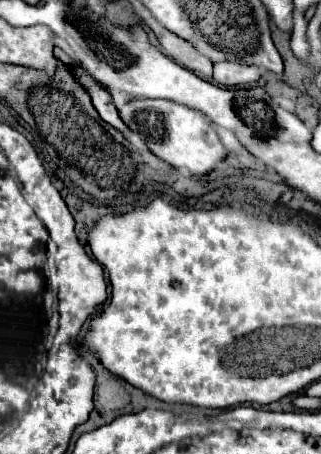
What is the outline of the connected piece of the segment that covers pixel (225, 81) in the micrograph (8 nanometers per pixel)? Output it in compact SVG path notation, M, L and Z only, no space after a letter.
M219 62L213 66L213 80L223 88L235 88L259 80L259 70L233 62Z

